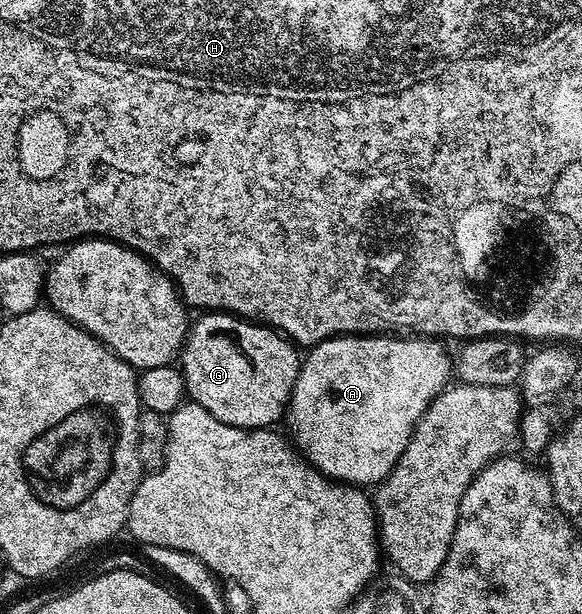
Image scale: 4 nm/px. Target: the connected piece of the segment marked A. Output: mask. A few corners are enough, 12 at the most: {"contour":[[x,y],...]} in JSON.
{"contour":[[337,335],[286,424],[327,477],[394,469],[454,359],[436,337]]}

